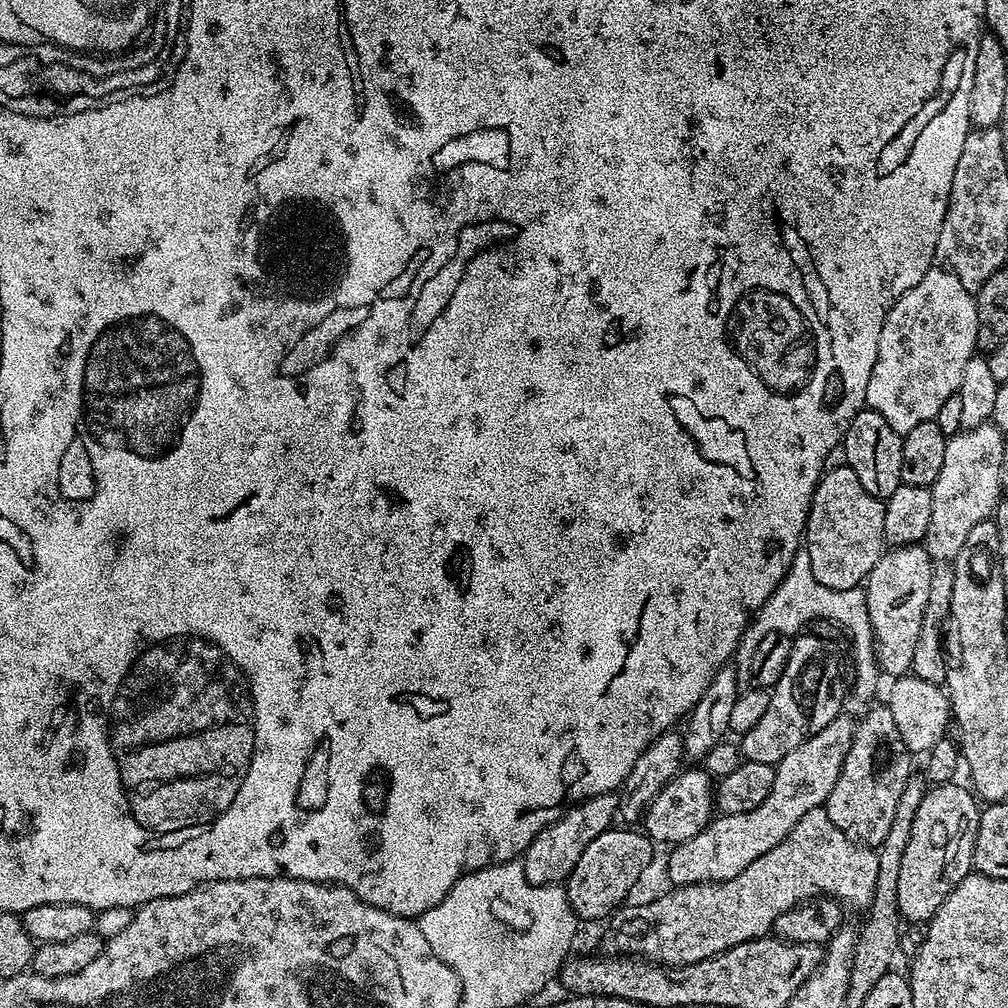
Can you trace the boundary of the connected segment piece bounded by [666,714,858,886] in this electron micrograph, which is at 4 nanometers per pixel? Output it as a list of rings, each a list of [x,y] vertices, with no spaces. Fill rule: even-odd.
[[[847,714],[836,716],[834,722],[830,722],[830,726],[818,730],[818,734],[814,734],[809,740],[802,742],[802,746],[798,746],[798,750],[790,750],[790,754],[786,754],[786,758],[782,758],[779,764],[775,765],[774,786],[770,790],[766,802],[762,802],[762,806],[737,816],[717,815],[709,820],[708,825],[701,832],[694,834],[694,838],[675,845],[669,851],[672,853],[666,856],[670,884],[672,886],[703,884],[734,878],[738,874],[742,874],[742,870],[750,862],[754,862],[766,850],[776,846],[802,818],[802,814],[806,814],[815,808],[825,807],[830,790],[834,790],[834,782],[838,782],[838,774],[846,762],[846,754],[850,750],[852,739],[856,737],[857,727],[857,721],[855,719],[852,721]]]

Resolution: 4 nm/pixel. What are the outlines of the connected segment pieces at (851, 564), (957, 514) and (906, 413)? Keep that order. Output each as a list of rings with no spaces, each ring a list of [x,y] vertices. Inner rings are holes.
[[[840,462],[837,463],[837,468],[832,468],[821,475],[819,482],[816,484],[816,489],[812,495],[812,505],[808,511],[808,525],[804,528],[803,543],[806,545],[806,549],[810,556],[811,569],[814,572],[814,577],[818,578],[824,586],[828,586],[830,590],[850,590],[851,588],[859,588],[867,581],[870,570],[874,570],[874,566],[878,563],[881,556],[886,551],[886,545],[884,542],[884,501],[878,499],[874,494],[870,494],[866,490],[866,486],[862,486],[862,482],[858,482],[858,474],[854,474],[854,470],[848,467],[847,464]]]
[[[991,422],[977,428],[961,430],[955,436],[948,437],[942,474],[938,474],[930,489],[930,526],[926,526],[922,541],[933,562],[955,561],[958,550],[962,550],[966,537],[970,535],[970,530],[974,530],[978,522],[991,517],[996,503],[1002,499],[1000,467],[1005,446],[1005,433]]]
[[[933,266],[922,274],[922,282],[902,298],[892,301],[892,308],[882,322],[882,335],[878,337],[878,358],[874,370],[870,372],[870,386],[866,386],[865,405],[873,408],[898,433],[914,430],[918,422],[935,420],[938,410],[946,403],[946,398],[957,395],[962,386],[962,374],[966,371],[966,362],[977,355],[976,339],[980,336],[982,321],[976,312],[973,293],[962,286],[954,273],[943,266]]]

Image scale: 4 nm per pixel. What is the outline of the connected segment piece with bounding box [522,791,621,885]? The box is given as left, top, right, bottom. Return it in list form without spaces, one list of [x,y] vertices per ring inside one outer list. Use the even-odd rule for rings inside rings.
[[[604,791],[600,796],[592,796],[588,800],[573,803],[567,811],[557,815],[547,828],[540,829],[534,842],[530,842],[528,849],[522,853],[524,873],[528,881],[532,884],[563,885],[574,870],[574,866],[578,866],[582,850],[586,850],[586,846],[590,846],[590,842],[594,842],[598,834],[607,832],[613,827],[612,818],[617,817],[620,802],[621,797],[616,792]]]

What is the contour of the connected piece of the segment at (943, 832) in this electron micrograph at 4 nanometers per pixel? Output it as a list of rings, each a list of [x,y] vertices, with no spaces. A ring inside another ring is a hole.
[[[956,782],[938,784],[920,796],[918,814],[914,814],[910,826],[909,841],[902,853],[898,875],[897,908],[905,921],[923,925],[931,920],[956,885],[969,875],[964,819],[972,811],[977,811],[978,800],[967,787],[959,788],[958,785]]]

